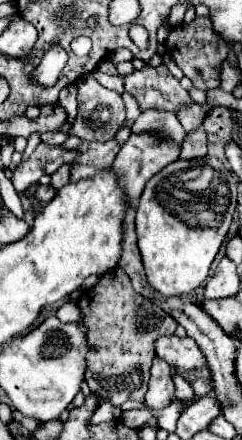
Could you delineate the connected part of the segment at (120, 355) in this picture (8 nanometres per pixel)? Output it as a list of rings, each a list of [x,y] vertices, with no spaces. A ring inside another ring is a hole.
[[[113,268],[101,276],[93,288],[79,296],[77,306],[81,308],[85,326],[89,328],[87,342],[91,354],[87,360],[85,380],[91,392],[101,402],[111,402],[113,406],[121,406],[125,400],[143,402],[151,362],[155,358],[155,340],[159,336],[175,334],[175,320],[151,300],[135,292],[129,276],[121,268]]]

